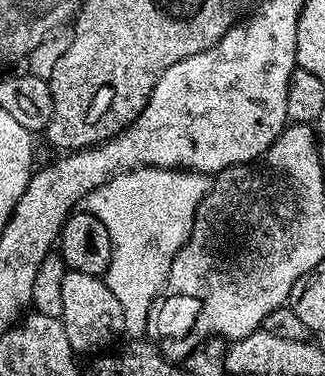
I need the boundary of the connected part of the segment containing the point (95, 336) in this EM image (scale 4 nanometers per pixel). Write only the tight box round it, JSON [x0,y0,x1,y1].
[61,270,125,356]

